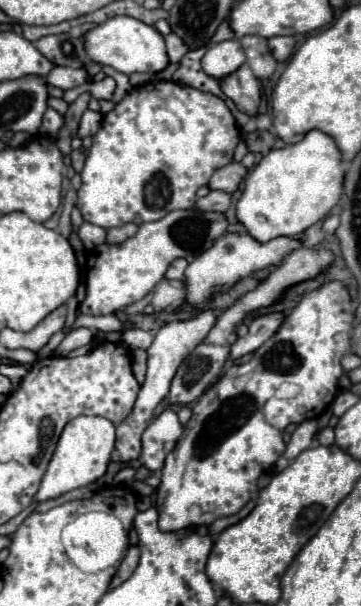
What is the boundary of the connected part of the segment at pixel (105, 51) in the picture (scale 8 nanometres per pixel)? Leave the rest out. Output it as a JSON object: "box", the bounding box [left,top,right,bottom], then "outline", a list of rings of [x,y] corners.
{"box":[85,16,169,74],"outline":[[[115,16],[107,22],[95,26],[85,36],[85,50],[89,58],[97,64],[107,64],[123,74],[133,72],[161,72],[169,64],[169,56],[165,50],[165,38],[159,34],[155,26],[149,26],[141,20],[129,18],[129,16]]]}

